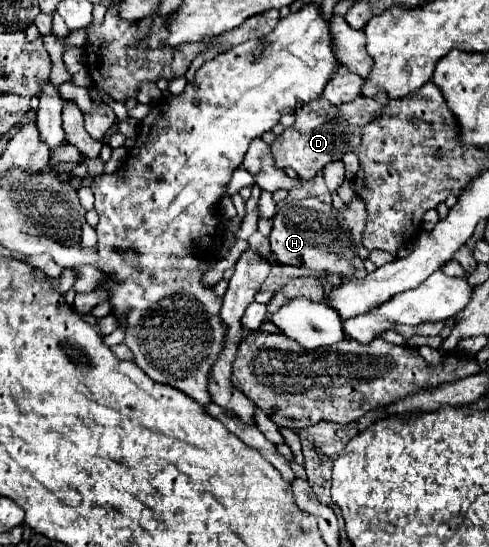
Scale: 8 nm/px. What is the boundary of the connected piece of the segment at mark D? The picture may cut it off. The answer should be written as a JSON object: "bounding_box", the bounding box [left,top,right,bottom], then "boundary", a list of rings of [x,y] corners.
{"bounding_box":[272,92,388,180],"boundary":[[[378,92],[374,98],[358,96],[356,100],[340,106],[326,102],[322,96],[308,104],[300,102],[294,112],[294,126],[286,128],[272,144],[272,156],[276,160],[276,166],[282,170],[292,168],[302,180],[312,180],[318,170],[322,170],[334,160],[340,160],[346,152],[352,152],[360,144],[362,128],[376,116],[380,116],[384,102],[388,102],[388,96],[384,92]]]}

